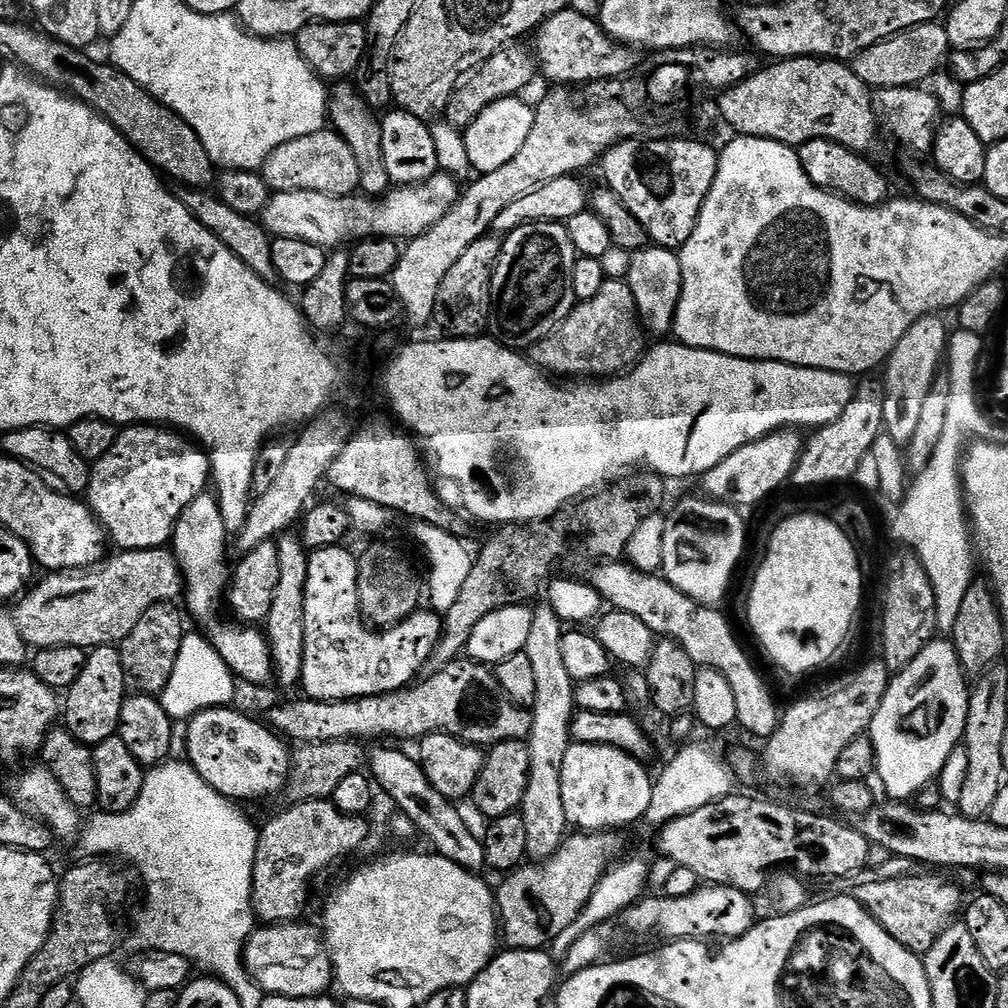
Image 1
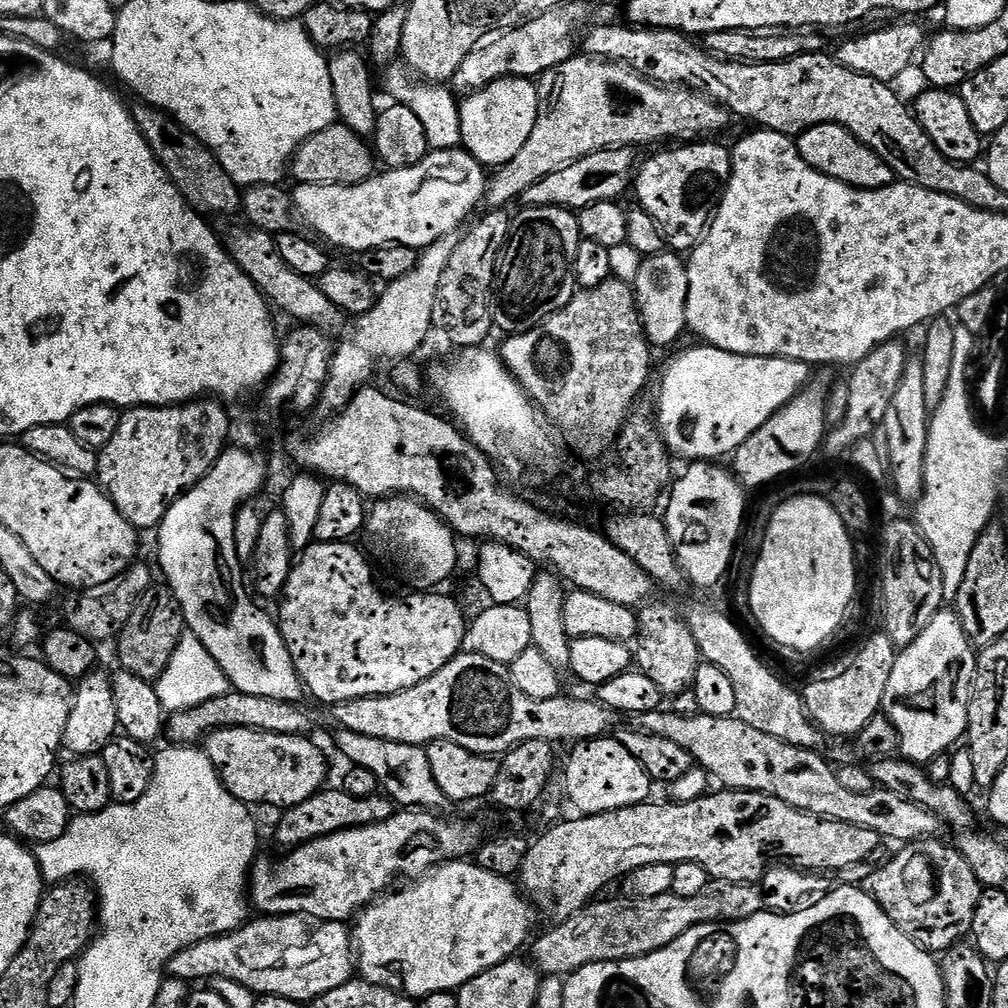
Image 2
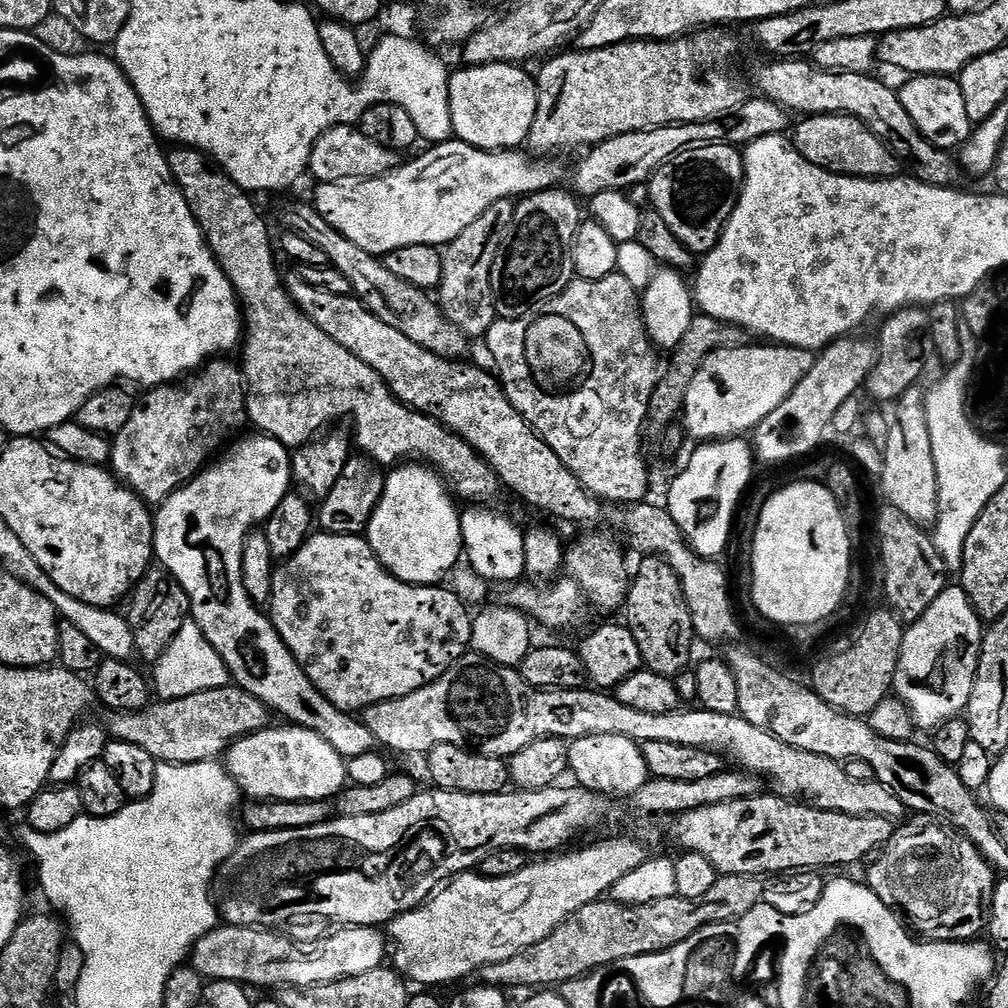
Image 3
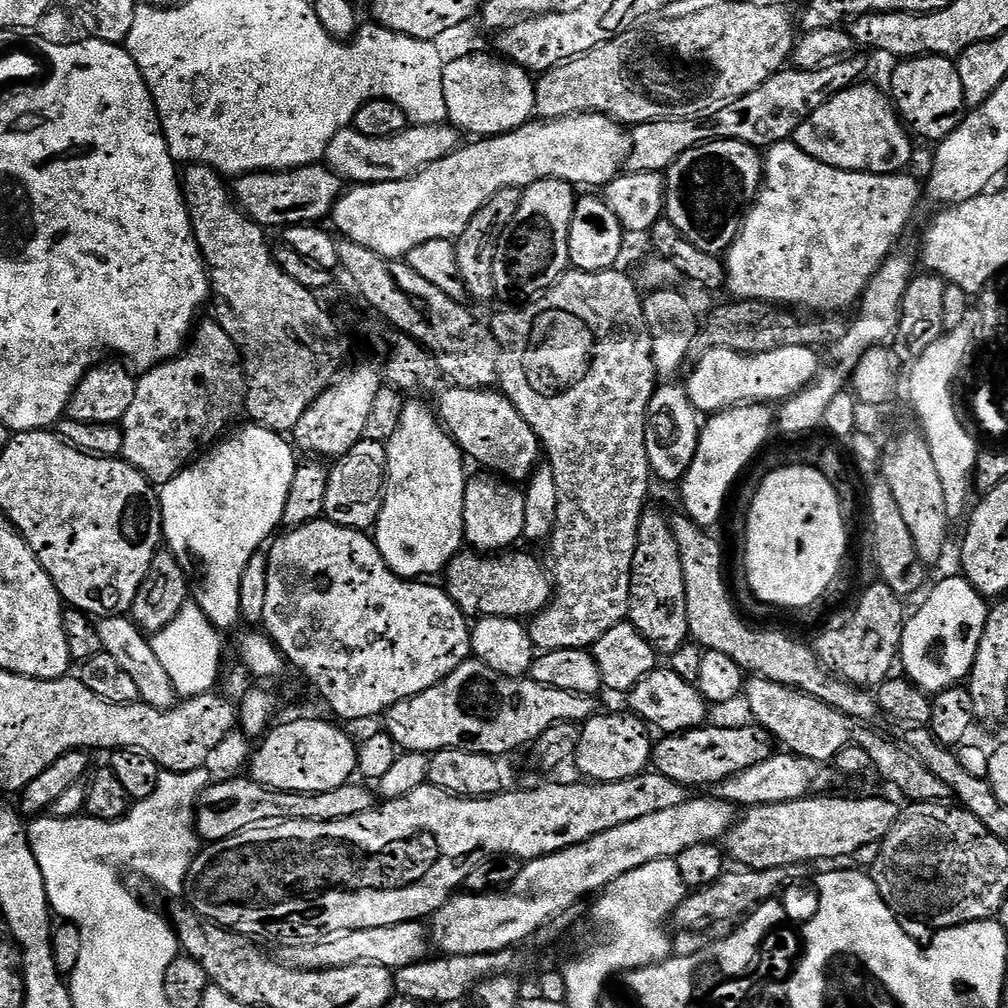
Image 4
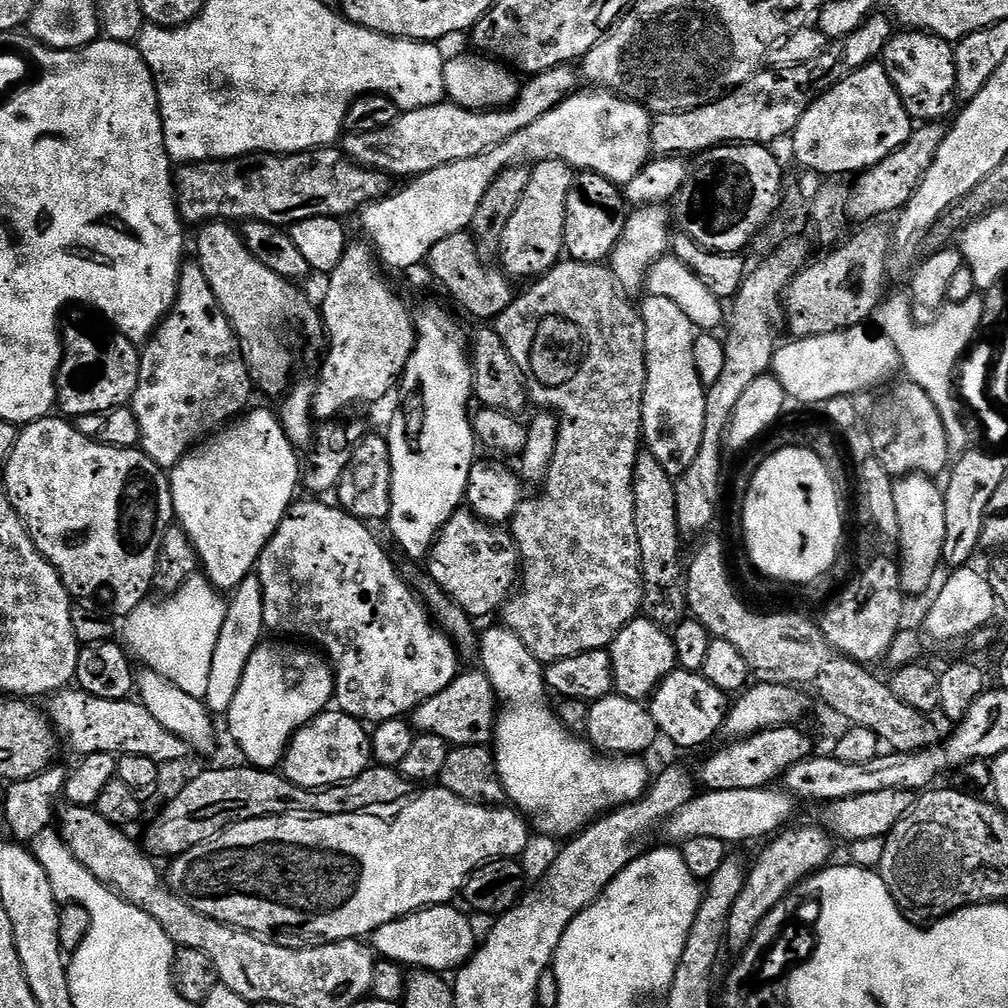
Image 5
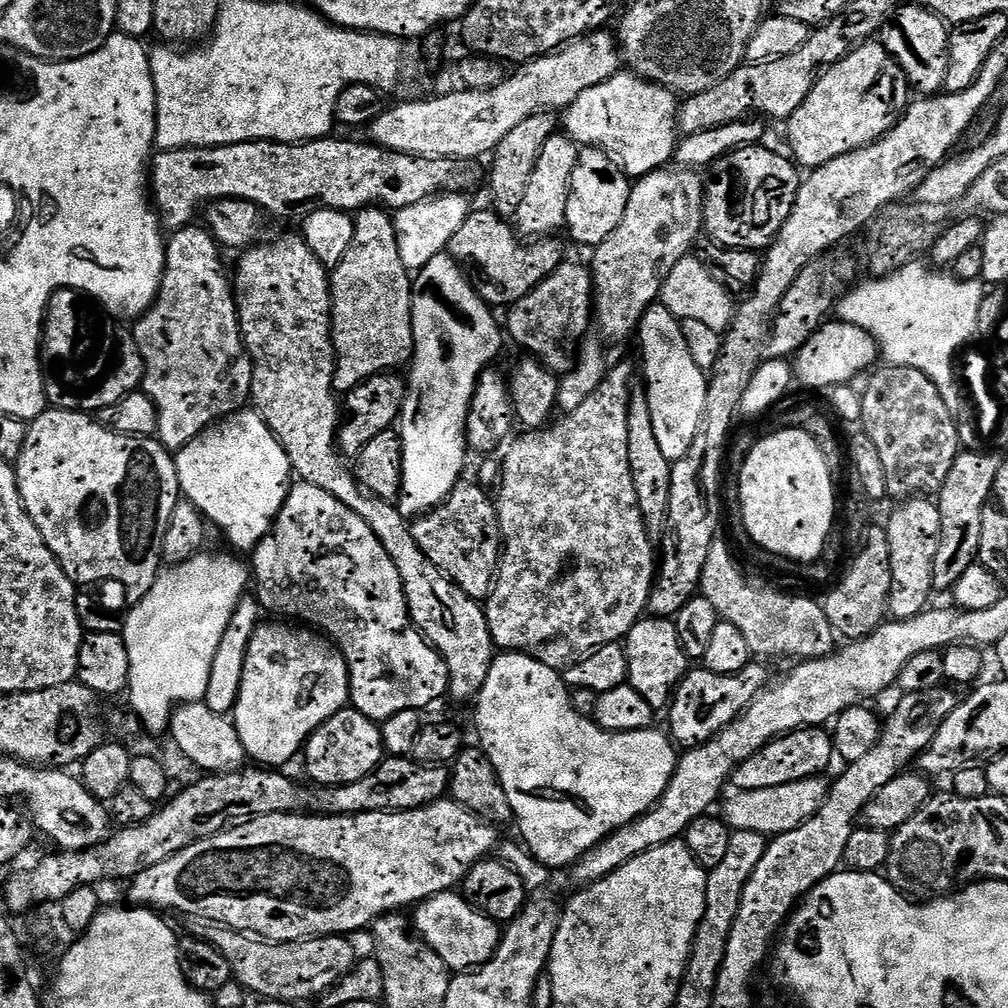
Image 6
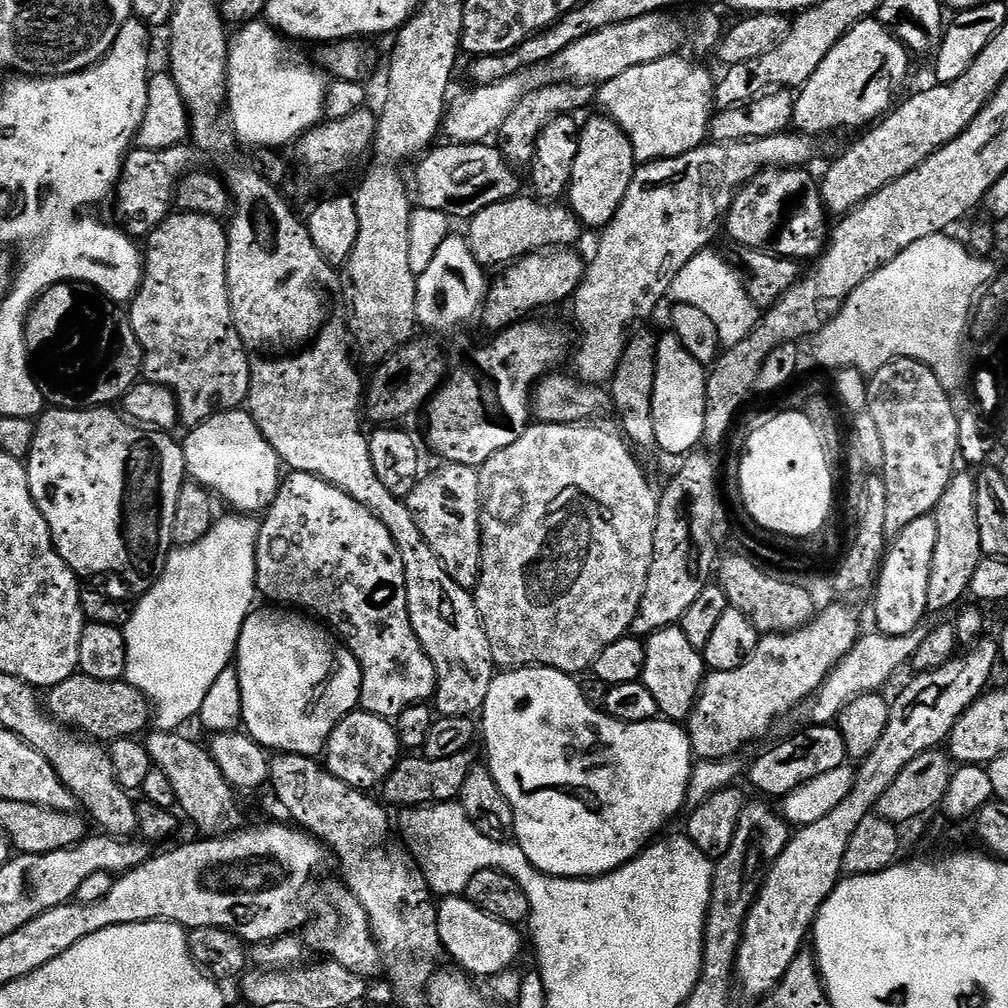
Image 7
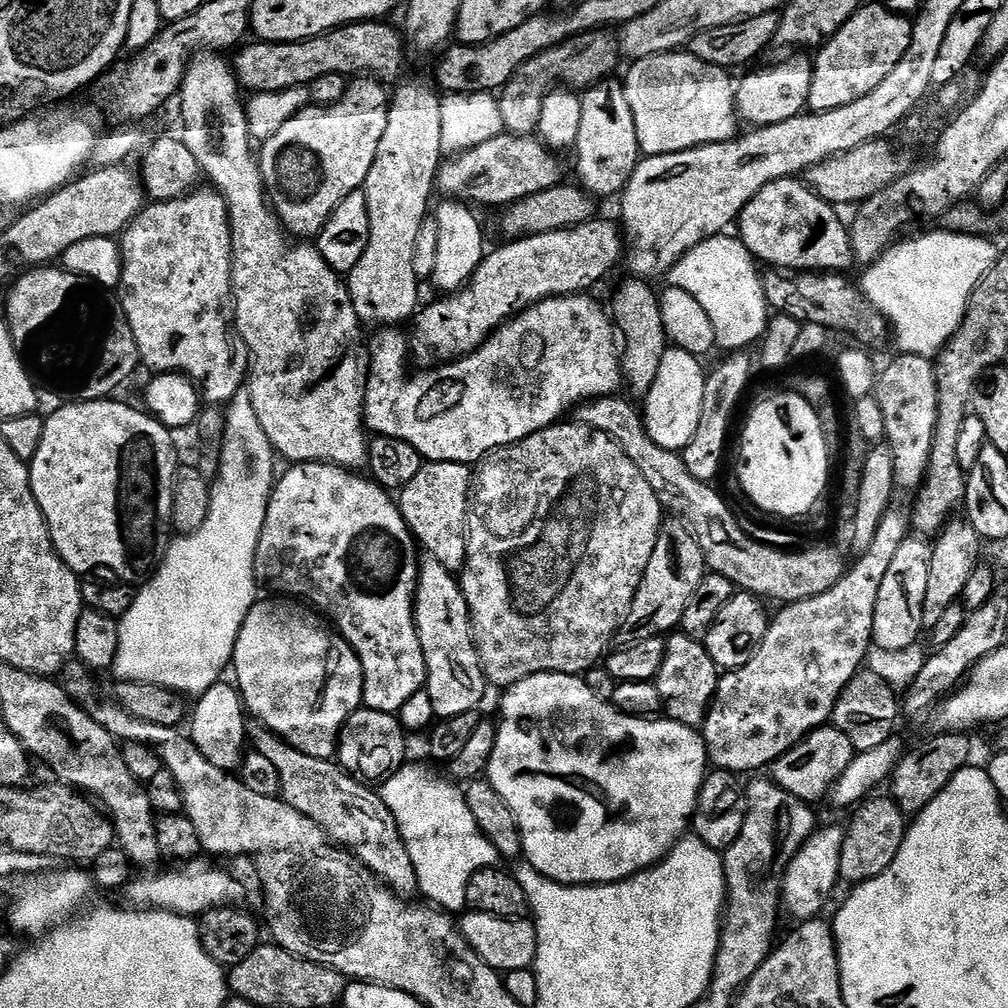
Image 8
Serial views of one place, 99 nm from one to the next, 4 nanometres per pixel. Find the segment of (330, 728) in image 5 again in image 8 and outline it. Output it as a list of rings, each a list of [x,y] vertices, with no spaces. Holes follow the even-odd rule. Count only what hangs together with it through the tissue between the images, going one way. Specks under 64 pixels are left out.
[[[363,706],[353,712],[340,732],[338,763],[344,771],[364,782],[383,781],[405,763],[408,752],[404,727],[393,713],[370,710]]]

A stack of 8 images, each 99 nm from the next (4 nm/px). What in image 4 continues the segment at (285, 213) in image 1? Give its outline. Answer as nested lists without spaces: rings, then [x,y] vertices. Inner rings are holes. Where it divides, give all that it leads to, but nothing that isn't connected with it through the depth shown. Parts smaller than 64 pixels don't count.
[[[578,112],[575,116],[564,116],[561,120],[546,120],[543,122],[529,122],[522,125],[512,132],[502,133],[498,136],[489,136],[480,138],[475,141],[477,144],[468,144],[457,147],[456,151],[451,152],[446,158],[442,158],[433,164],[427,166],[417,172],[415,176],[406,178],[405,180],[395,180],[394,182],[382,182],[381,184],[358,184],[348,189],[341,195],[340,200],[336,203],[330,217],[331,223],[336,223],[335,231],[339,233],[345,240],[353,240],[358,242],[358,246],[366,246],[366,250],[374,250],[374,254],[384,256],[388,260],[398,260],[407,257],[410,250],[414,250],[414,246],[422,246],[422,242],[434,242],[435,240],[452,240],[460,236],[462,230],[466,230],[466,226],[470,222],[470,218],[474,218],[474,214],[478,214],[478,210],[482,210],[482,206],[486,202],[490,202],[490,198],[494,198],[494,194],[498,194],[507,188],[525,189],[528,185],[538,182],[539,180],[567,180],[573,186],[581,186],[580,184],[589,184],[589,189],[600,190],[605,184],[609,184],[613,178],[621,175],[622,169],[625,167],[628,153],[630,151],[630,136],[621,125],[615,120],[611,120],[608,116],[603,116],[600,112]]]

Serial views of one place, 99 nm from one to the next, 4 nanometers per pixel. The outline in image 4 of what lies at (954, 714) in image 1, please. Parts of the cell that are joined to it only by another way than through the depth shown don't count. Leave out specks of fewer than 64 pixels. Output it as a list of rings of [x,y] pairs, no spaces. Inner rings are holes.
[[[960,574],[948,576],[930,588],[927,589],[928,597],[921,602],[920,609],[904,621],[898,660],[902,668],[904,664],[902,672],[907,679],[923,692],[937,694],[963,685],[972,673],[990,604]]]

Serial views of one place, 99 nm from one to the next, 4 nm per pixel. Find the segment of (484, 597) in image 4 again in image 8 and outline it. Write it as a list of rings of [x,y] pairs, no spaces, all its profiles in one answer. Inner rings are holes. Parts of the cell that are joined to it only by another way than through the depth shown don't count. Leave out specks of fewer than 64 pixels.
[[[428,462],[398,492],[400,513],[417,545],[453,574],[463,568],[468,553],[468,505],[473,475],[473,469],[466,464]]]

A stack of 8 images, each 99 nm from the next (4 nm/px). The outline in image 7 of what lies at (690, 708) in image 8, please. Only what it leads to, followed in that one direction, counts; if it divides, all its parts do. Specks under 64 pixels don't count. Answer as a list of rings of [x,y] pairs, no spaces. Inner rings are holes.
[[[679,626],[663,628],[647,637],[644,649],[646,662],[642,683],[646,686],[646,690],[650,690],[654,702],[658,702],[660,716],[673,722],[687,721],[692,708],[696,705],[706,675],[701,649],[690,646],[686,634],[682,634]]]

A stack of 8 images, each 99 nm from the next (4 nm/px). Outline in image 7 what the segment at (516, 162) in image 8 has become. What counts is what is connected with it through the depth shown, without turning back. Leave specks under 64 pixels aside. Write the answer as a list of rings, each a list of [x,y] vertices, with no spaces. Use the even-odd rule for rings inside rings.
[[[444,142],[415,161],[416,173],[410,176],[410,188],[419,207],[445,212],[448,217],[470,218],[494,202],[509,200],[521,191],[517,169],[505,160],[499,147],[491,143],[454,144]]]

